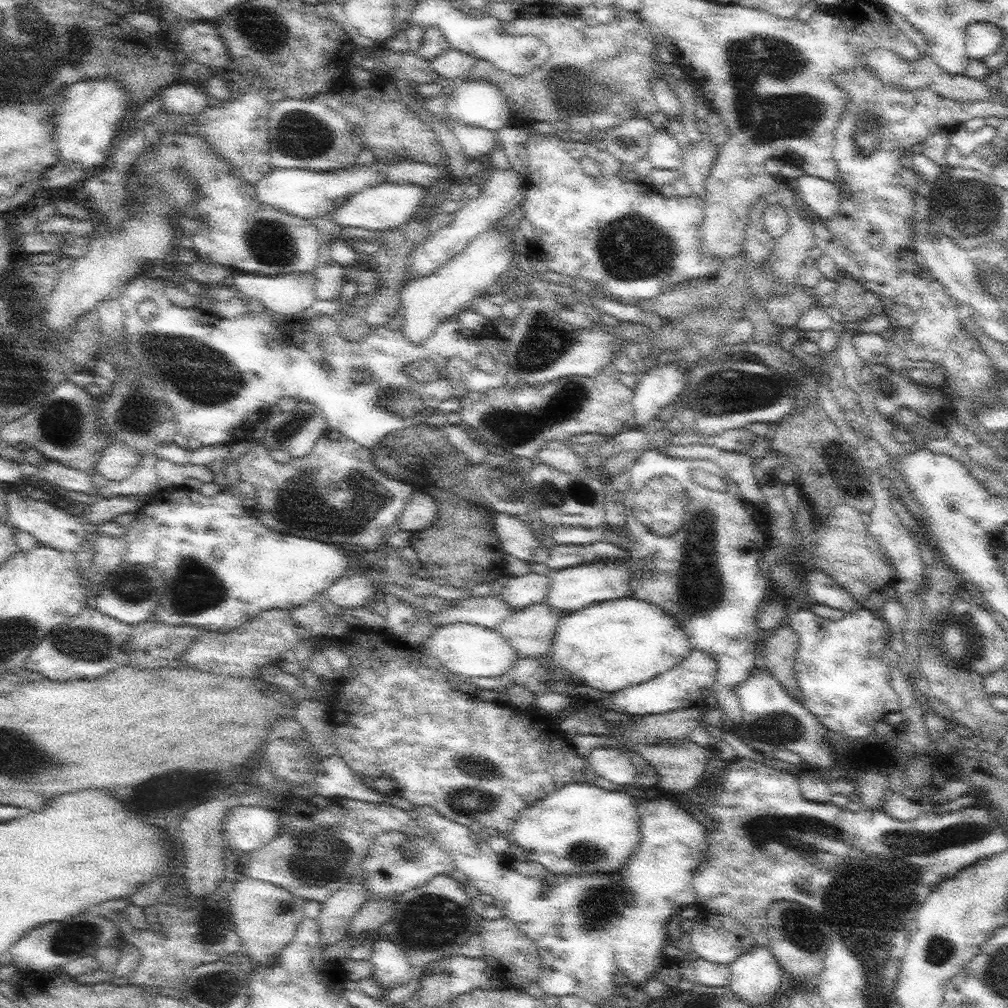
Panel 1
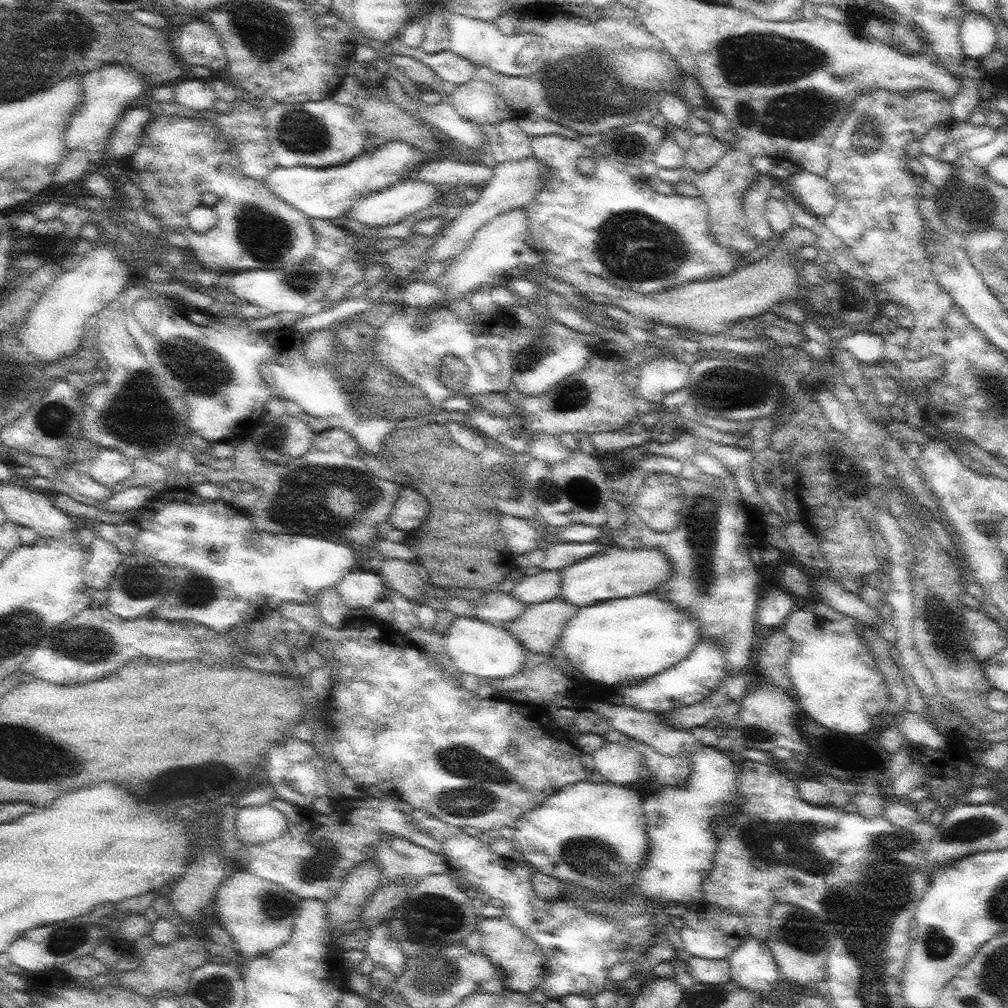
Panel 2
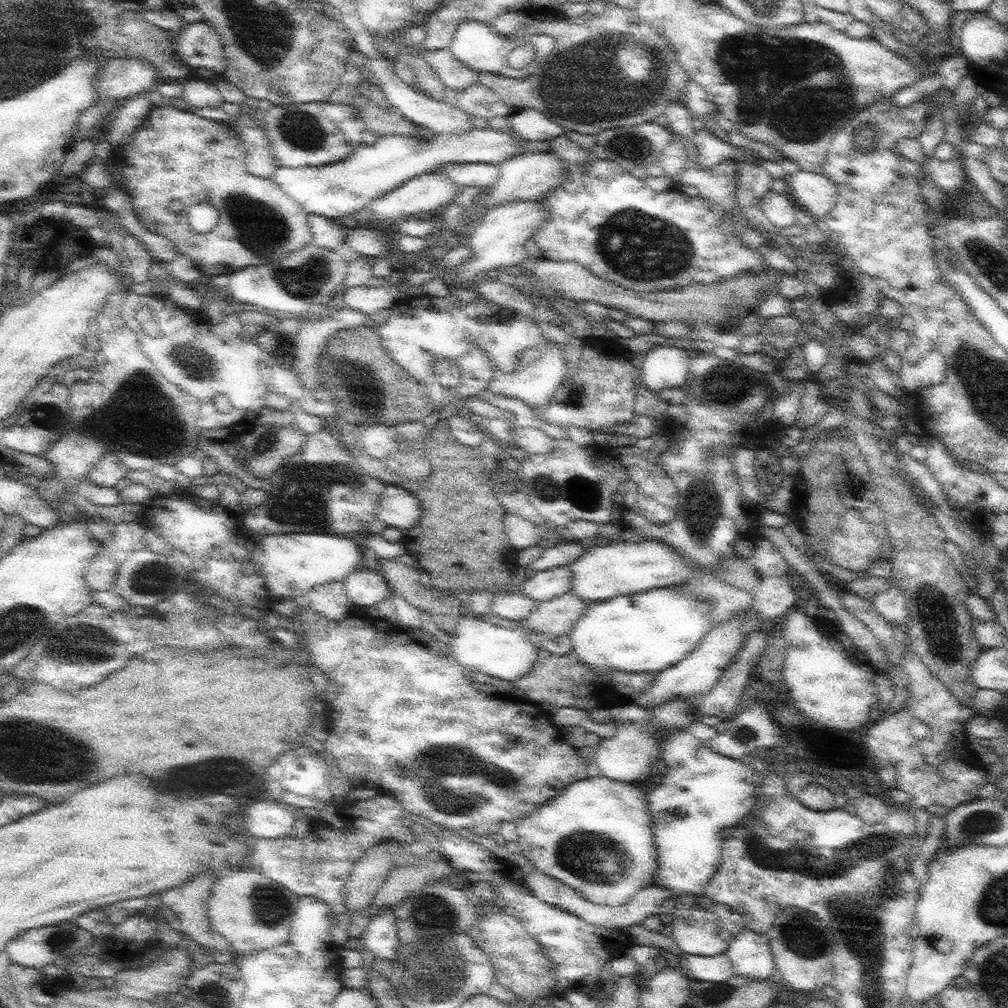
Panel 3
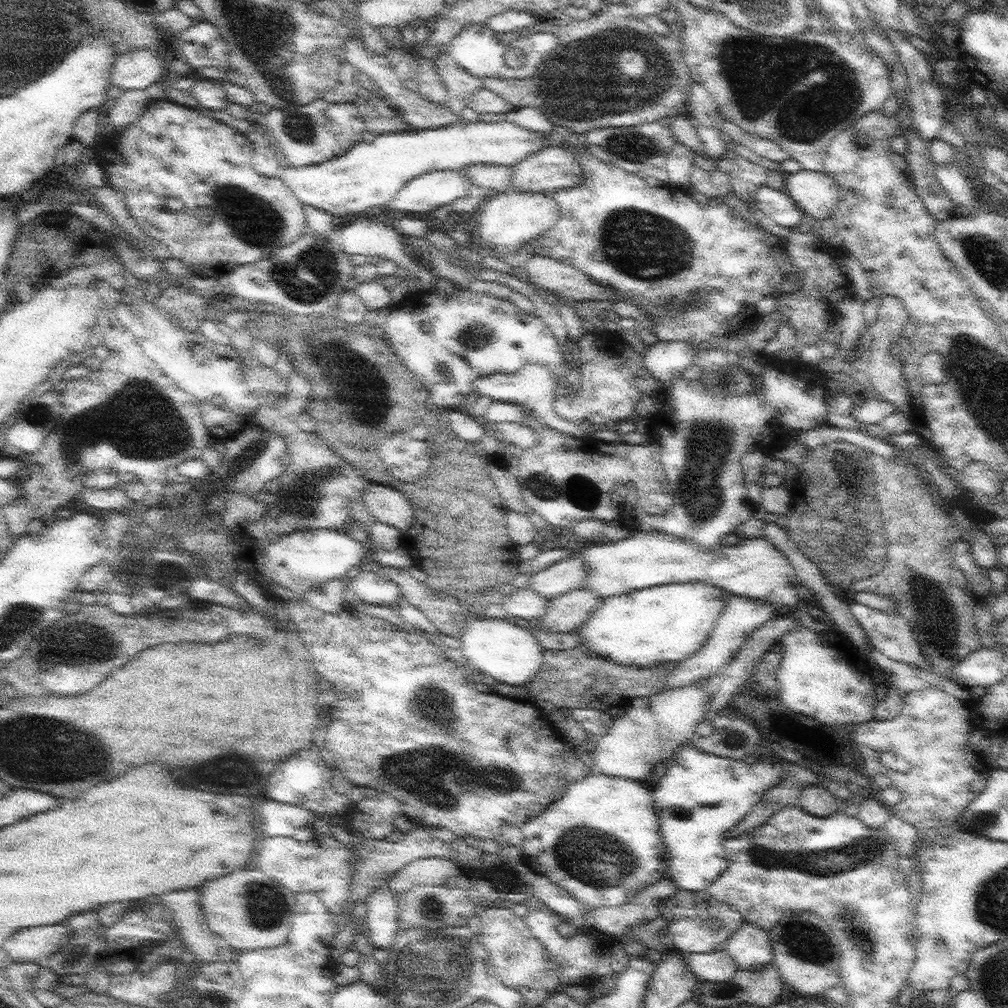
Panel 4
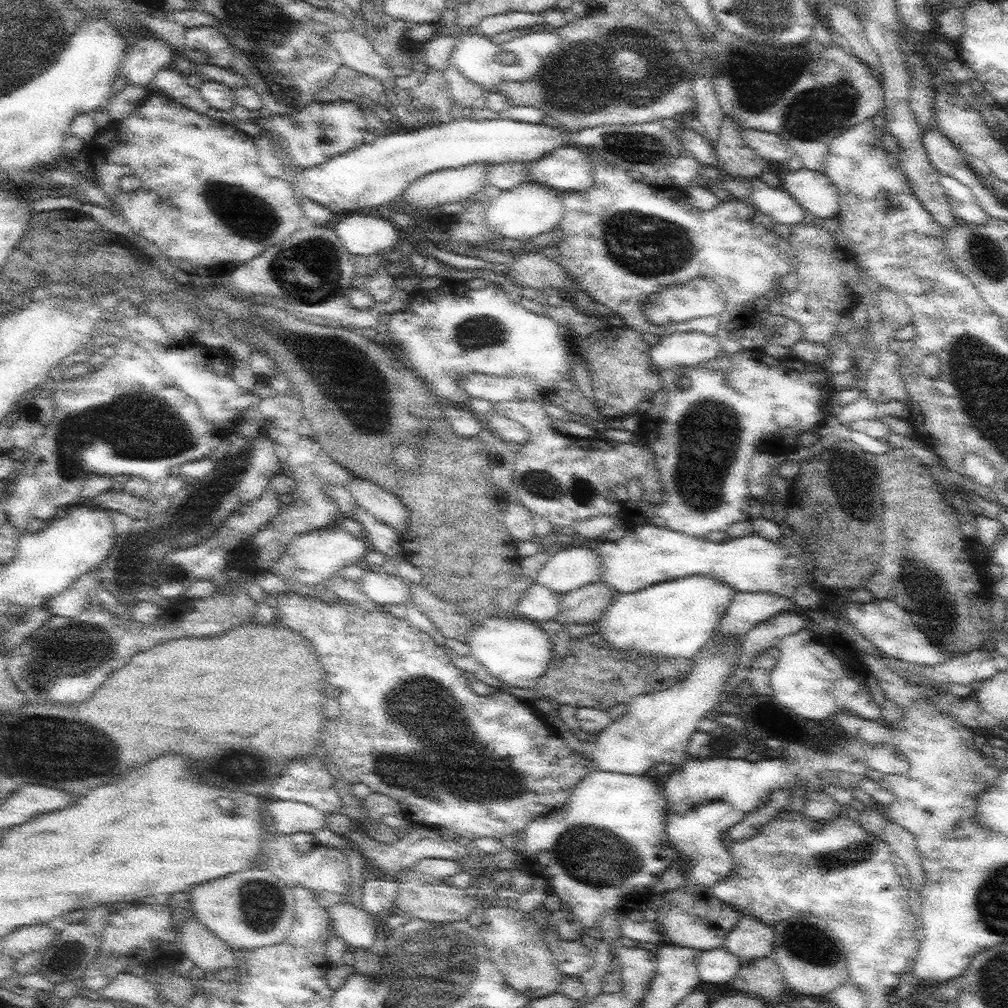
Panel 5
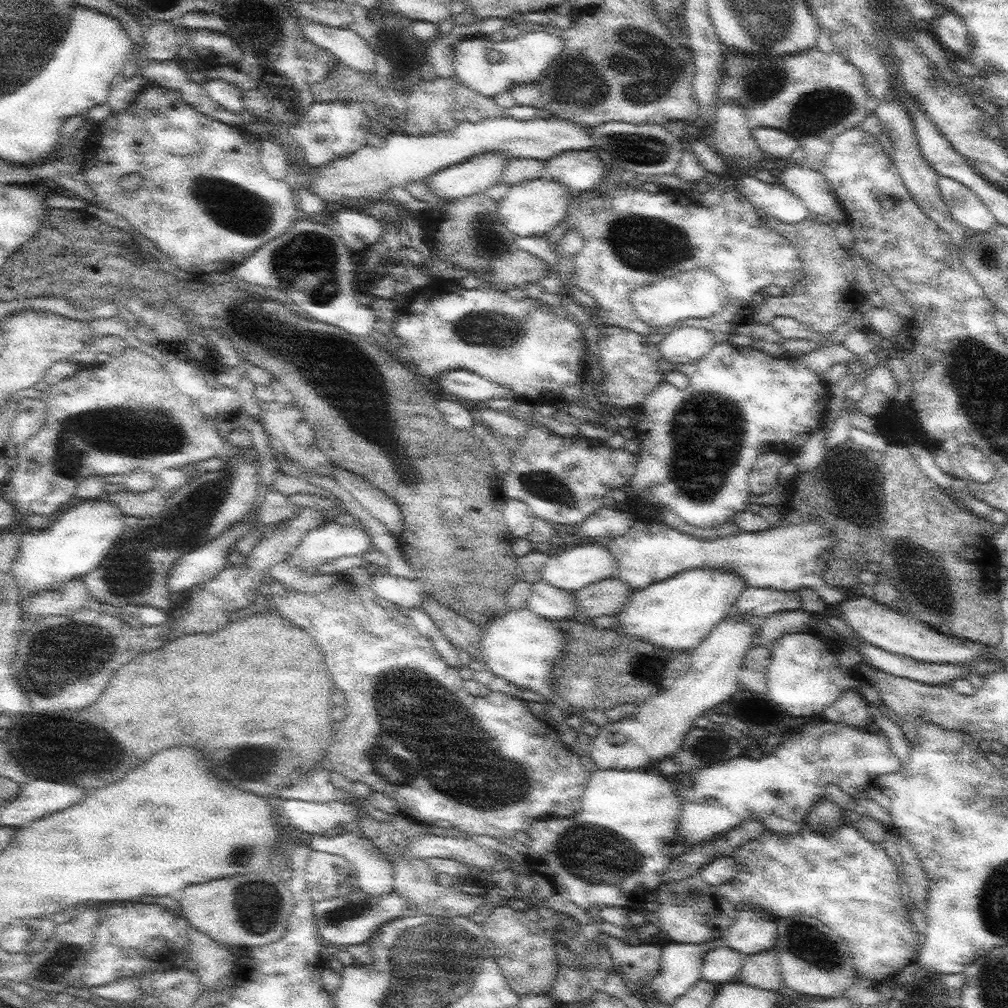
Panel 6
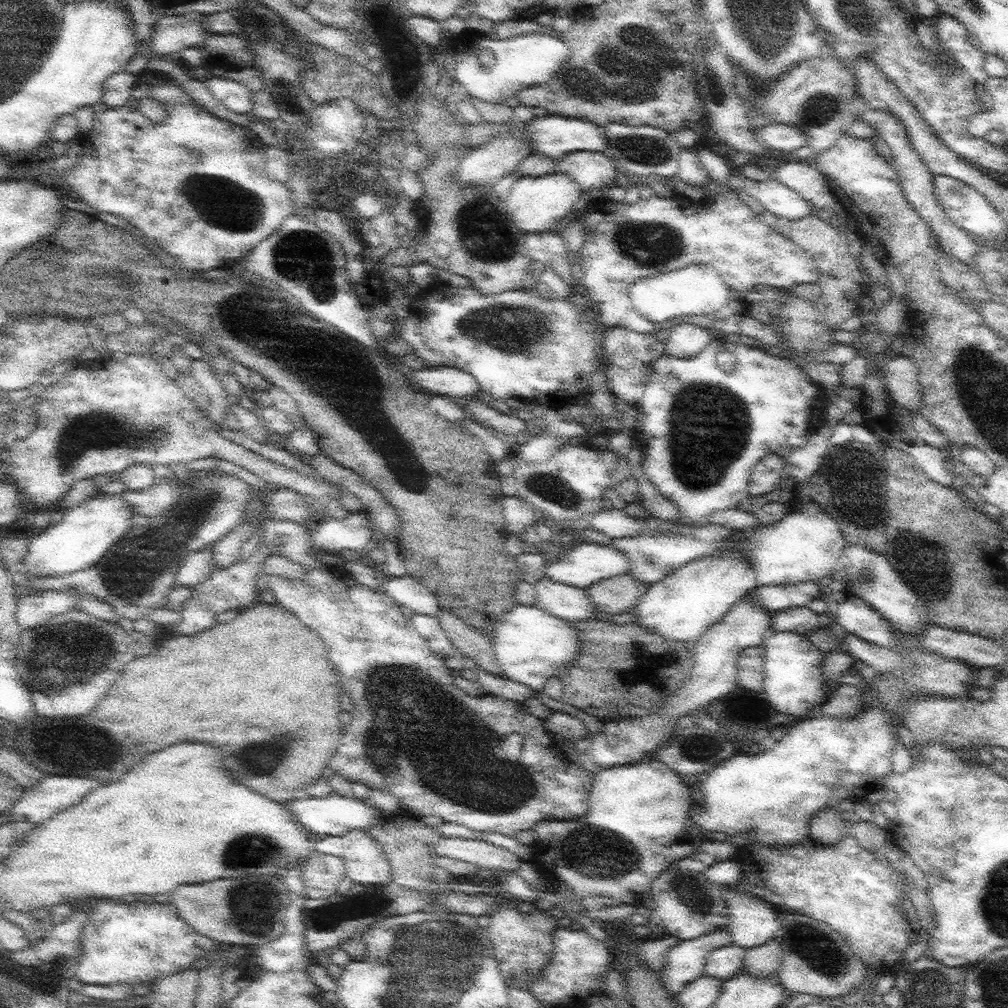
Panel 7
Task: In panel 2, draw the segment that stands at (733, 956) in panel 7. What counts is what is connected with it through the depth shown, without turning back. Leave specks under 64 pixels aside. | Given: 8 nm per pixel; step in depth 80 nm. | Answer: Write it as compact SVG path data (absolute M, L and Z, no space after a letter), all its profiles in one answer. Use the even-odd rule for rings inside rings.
M692 955L687 962L694 980L709 985L721 985L732 979L728 958L708 960Z

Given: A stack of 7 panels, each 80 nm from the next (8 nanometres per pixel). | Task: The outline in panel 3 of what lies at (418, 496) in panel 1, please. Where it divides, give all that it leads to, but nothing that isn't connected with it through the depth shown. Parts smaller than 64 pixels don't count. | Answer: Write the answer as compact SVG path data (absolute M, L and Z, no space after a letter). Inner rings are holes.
M388 485L377 502L377 518L404 532L416 526L421 516L420 499L404 487Z

